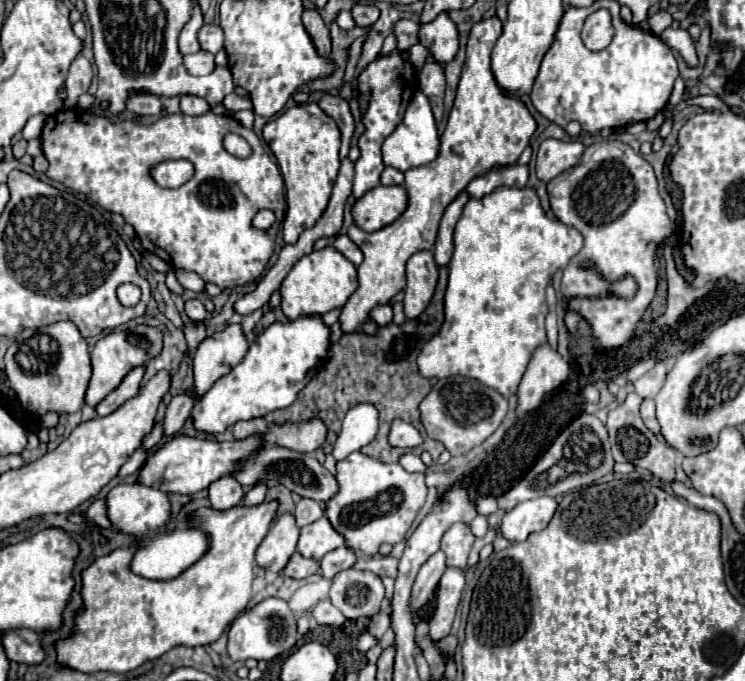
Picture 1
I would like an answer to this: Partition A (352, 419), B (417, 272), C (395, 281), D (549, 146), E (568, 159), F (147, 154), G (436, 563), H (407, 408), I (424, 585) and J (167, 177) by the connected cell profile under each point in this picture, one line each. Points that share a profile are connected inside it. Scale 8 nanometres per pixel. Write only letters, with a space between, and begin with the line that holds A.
A
B
C
D E
F
G I
H
J

